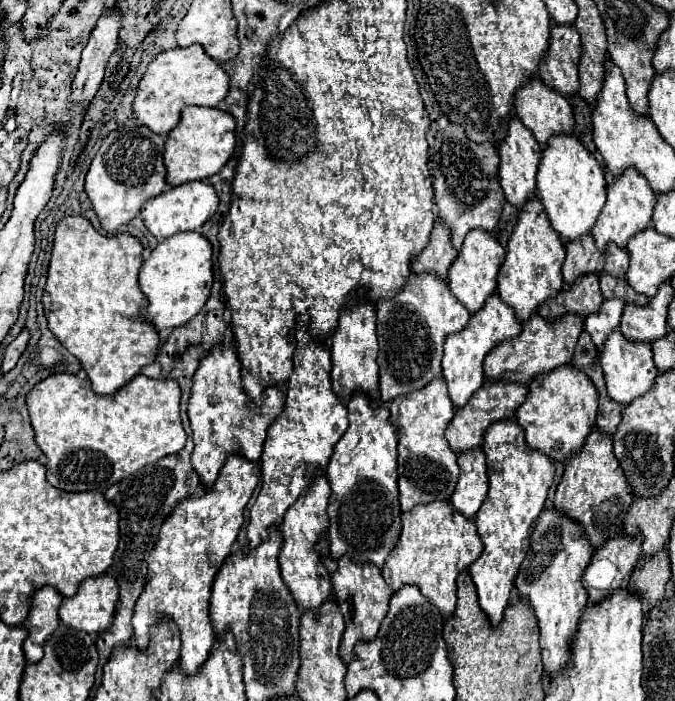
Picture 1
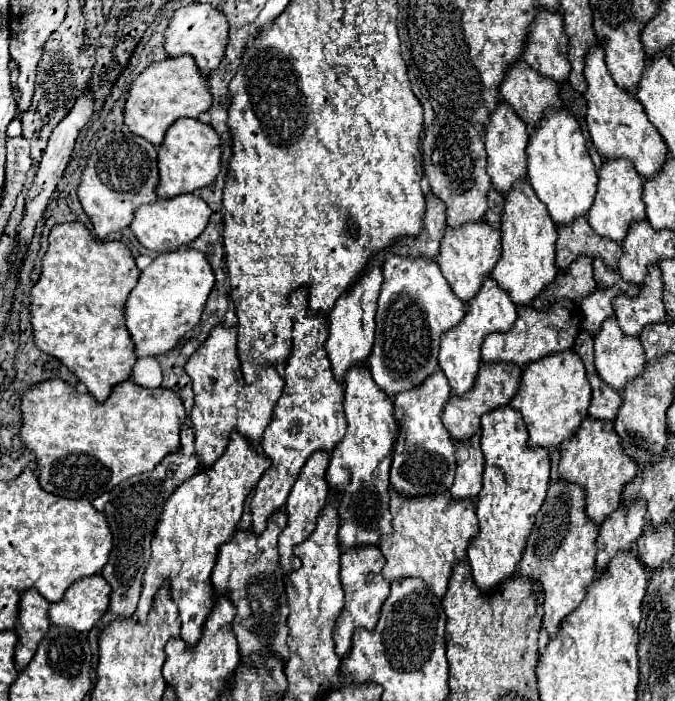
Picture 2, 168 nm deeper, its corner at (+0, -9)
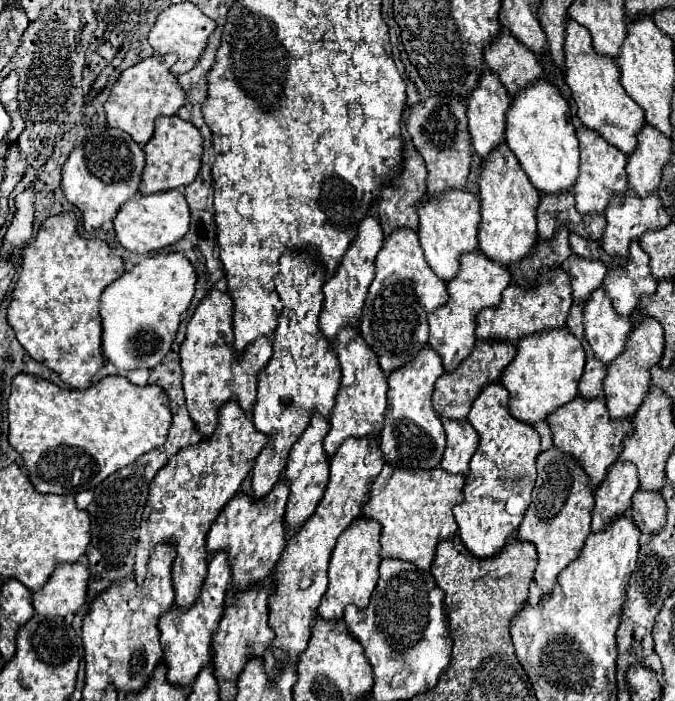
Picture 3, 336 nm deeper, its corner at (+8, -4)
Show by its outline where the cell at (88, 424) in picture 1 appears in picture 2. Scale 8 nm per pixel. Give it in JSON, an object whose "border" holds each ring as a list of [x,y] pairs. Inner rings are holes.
{"border":[[[60,378],[46,380],[22,396],[22,442],[36,454],[40,468],[40,486],[62,498],[86,498],[94,500],[104,492],[110,492],[116,484],[130,476],[154,470],[154,466],[180,446],[180,428],[186,420],[184,404],[174,390],[168,388],[142,388],[132,380],[118,384],[110,398],[102,404],[92,394],[76,392]]]}

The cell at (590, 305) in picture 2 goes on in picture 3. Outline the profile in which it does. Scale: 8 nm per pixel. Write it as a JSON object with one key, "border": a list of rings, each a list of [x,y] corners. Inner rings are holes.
{"border":[[[568,257],[562,263],[564,271],[570,273],[572,279],[572,297],[586,301],[594,289],[598,289],[608,273],[602,261],[586,261],[584,257]],[[568,263],[568,265],[566,265]]]}

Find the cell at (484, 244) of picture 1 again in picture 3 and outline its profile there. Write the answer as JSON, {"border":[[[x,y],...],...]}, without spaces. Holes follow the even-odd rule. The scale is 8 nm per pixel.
{"border":[[[448,189],[438,197],[426,195],[426,199],[416,207],[416,213],[420,219],[418,237],[420,237],[420,245],[424,249],[426,261],[440,279],[450,281],[458,273],[460,255],[478,249],[480,205],[476,195],[464,189]]]}

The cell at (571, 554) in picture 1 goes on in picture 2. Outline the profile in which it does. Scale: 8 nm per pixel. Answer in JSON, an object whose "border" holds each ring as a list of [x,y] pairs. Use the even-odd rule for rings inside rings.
{"border":[[[556,482],[548,488],[548,496],[522,554],[518,572],[520,576],[536,582],[544,594],[544,628],[548,638],[554,638],[562,620],[574,612],[586,596],[586,588],[596,578],[596,524],[586,518],[584,492],[578,486]]]}

